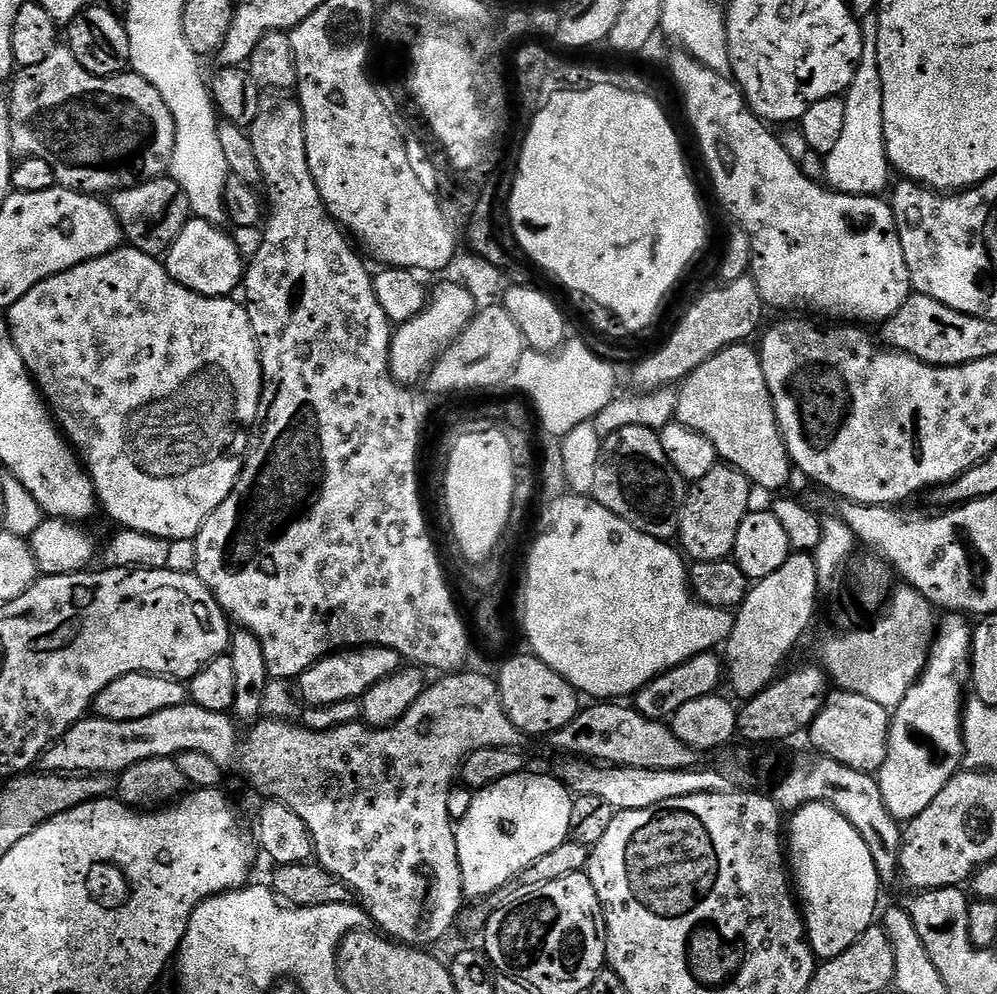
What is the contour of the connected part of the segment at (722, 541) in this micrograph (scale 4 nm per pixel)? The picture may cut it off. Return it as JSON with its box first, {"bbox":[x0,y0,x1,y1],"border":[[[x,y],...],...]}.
{"bbox":[679,462,754,561],"border":[[[723,462],[717,463],[706,478],[695,481],[687,489],[684,504],[680,508],[679,547],[685,557],[693,561],[727,560],[734,550],[734,538],[738,538],[738,526],[750,511],[754,485],[736,468]]]}

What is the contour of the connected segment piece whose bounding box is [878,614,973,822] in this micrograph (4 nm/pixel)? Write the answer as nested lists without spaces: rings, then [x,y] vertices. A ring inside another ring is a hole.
[[[948,614],[944,620],[939,621],[938,627],[934,632],[934,639],[928,649],[928,659],[920,672],[917,679],[913,680],[909,687],[905,689],[904,696],[900,699],[900,703],[896,705],[890,716],[888,726],[888,755],[884,757],[884,762],[880,766],[878,779],[880,781],[880,789],[882,790],[882,802],[886,804],[886,810],[898,822],[907,822],[912,820],[918,814],[922,814],[922,810],[926,810],[926,806],[930,806],[933,797],[936,796],[938,790],[942,790],[942,786],[946,786],[946,782],[951,776],[955,776],[962,764],[962,699],[960,700],[960,691],[966,688],[966,681],[970,676],[970,657],[972,654],[972,630],[973,625],[967,624],[965,617],[960,614]]]

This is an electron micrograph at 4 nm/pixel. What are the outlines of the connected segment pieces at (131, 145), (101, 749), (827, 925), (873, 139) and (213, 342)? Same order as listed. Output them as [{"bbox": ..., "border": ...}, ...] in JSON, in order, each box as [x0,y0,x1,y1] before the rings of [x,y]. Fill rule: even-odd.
[{"bbox":[8,46,176,198],"border":[[[58,46],[46,62],[19,69],[10,87],[12,92],[8,105],[12,147],[21,157],[37,156],[50,162],[59,187],[104,198],[123,188],[138,186],[145,180],[159,180],[171,169],[176,146],[174,118],[170,114],[170,106],[162,102],[162,94],[158,94],[146,78],[135,74],[111,78],[95,76],[80,65],[67,46]]]},{"bbox":[42,702,240,774],"border":[[[191,702],[126,722],[85,718],[68,728],[62,738],[44,751],[42,768],[45,772],[57,774],[119,774],[143,759],[175,758],[182,752],[198,750],[210,754],[210,758],[214,758],[224,770],[235,758],[236,747],[240,744],[235,723],[237,721],[229,713],[202,710],[202,706]]]},{"bbox":[786,804,880,961],"border":[[[803,804],[791,816],[792,821],[786,824],[786,852],[802,909],[804,931],[813,953],[821,961],[831,960],[846,951],[873,923],[876,899],[880,896],[877,857],[862,834],[829,804]]]},{"bbox":[823,22,890,196],"border":[[[872,22],[872,25],[867,25],[860,65],[856,68],[854,78],[843,97],[846,122],[842,126],[842,135],[823,157],[825,176],[823,179],[827,187],[851,196],[880,196],[883,188],[889,187],[890,165],[888,151],[884,145],[884,91],[882,74],[878,66],[879,29],[879,23]]]},{"bbox":[6,246,264,541],"border":[[[121,246],[102,258],[94,258],[90,262],[82,262],[78,266],[74,266],[70,270],[58,274],[54,278],[46,278],[46,282],[38,282],[38,286],[34,286],[34,290],[30,290],[30,294],[26,294],[18,302],[14,302],[12,308],[7,309],[6,315],[14,346],[18,346],[18,354],[22,354],[22,362],[27,366],[28,373],[31,374],[32,379],[35,380],[36,387],[40,389],[40,394],[44,397],[57,425],[62,429],[64,435],[68,437],[72,447],[77,449],[79,455],[82,457],[82,463],[88,469],[88,474],[92,478],[92,484],[96,487],[96,499],[103,508],[103,511],[105,508],[120,523],[118,525],[121,529],[145,532],[147,535],[157,536],[160,539],[168,541],[195,540],[196,535],[202,530],[206,518],[210,518],[210,514],[214,514],[214,510],[218,510],[218,506],[222,506],[222,502],[226,502],[226,498],[234,490],[236,481],[240,479],[240,471],[244,468],[245,457],[247,457],[250,451],[248,427],[252,423],[253,427],[260,416],[260,393],[264,390],[264,371],[262,370],[262,362],[260,361],[260,347],[256,341],[254,326],[250,322],[250,314],[247,307],[241,301],[239,304],[236,298],[203,296],[201,292],[190,290],[178,283],[169,274],[167,267],[157,257],[146,254],[142,250],[131,246]]]}]

